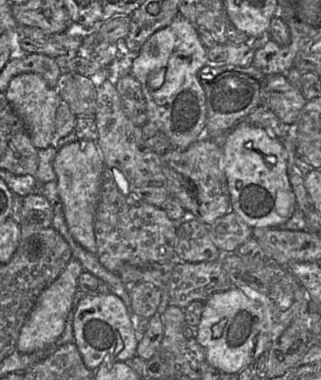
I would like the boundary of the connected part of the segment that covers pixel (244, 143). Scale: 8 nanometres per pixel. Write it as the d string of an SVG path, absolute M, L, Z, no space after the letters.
M241 120L227 134L223 145L223 172L231 210L252 230L282 227L296 210L296 197L287 173L287 151L282 139Z

